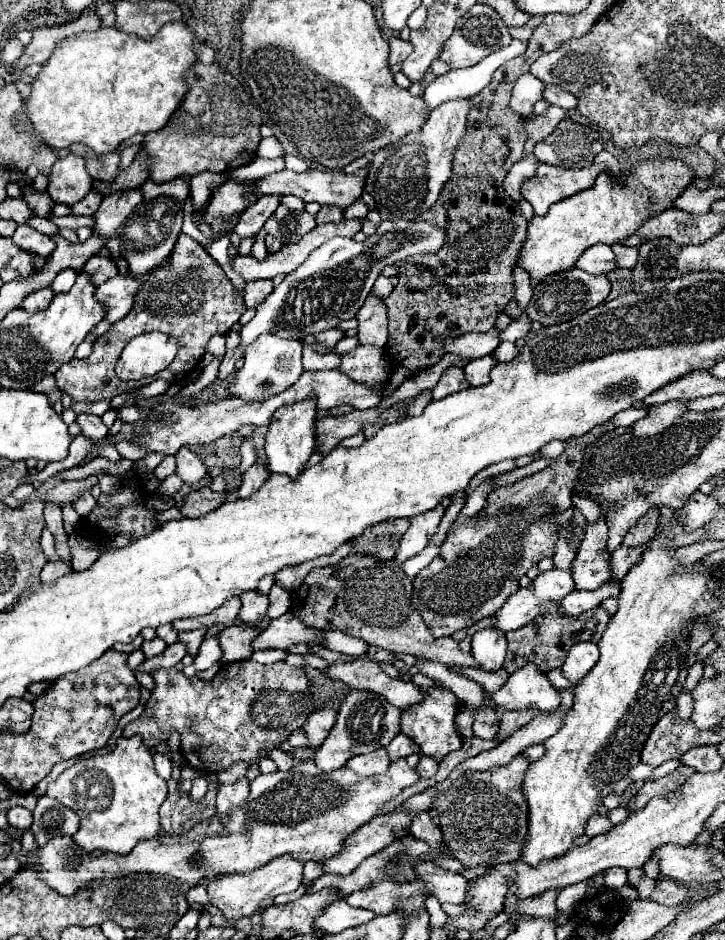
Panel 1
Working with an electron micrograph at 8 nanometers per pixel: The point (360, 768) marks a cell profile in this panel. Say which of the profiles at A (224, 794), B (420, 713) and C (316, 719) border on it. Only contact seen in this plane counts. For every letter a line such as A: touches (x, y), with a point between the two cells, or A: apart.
A: apart
B: apart
C: apart

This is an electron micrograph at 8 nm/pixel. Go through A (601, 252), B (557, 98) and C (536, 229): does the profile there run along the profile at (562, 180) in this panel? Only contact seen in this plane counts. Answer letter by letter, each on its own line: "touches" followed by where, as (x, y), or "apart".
A: apart
B: apart
C: touches (573, 194)

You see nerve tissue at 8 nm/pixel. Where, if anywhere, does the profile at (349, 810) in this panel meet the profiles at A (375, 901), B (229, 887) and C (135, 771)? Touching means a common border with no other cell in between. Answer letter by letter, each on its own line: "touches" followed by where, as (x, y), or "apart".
A: apart
B: touches (261, 866)
C: touches (132, 848)

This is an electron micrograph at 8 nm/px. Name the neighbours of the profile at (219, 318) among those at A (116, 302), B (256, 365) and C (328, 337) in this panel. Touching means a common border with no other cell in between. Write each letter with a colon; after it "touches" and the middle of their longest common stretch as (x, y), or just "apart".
A: touches (133, 303)
B: apart
C: apart

